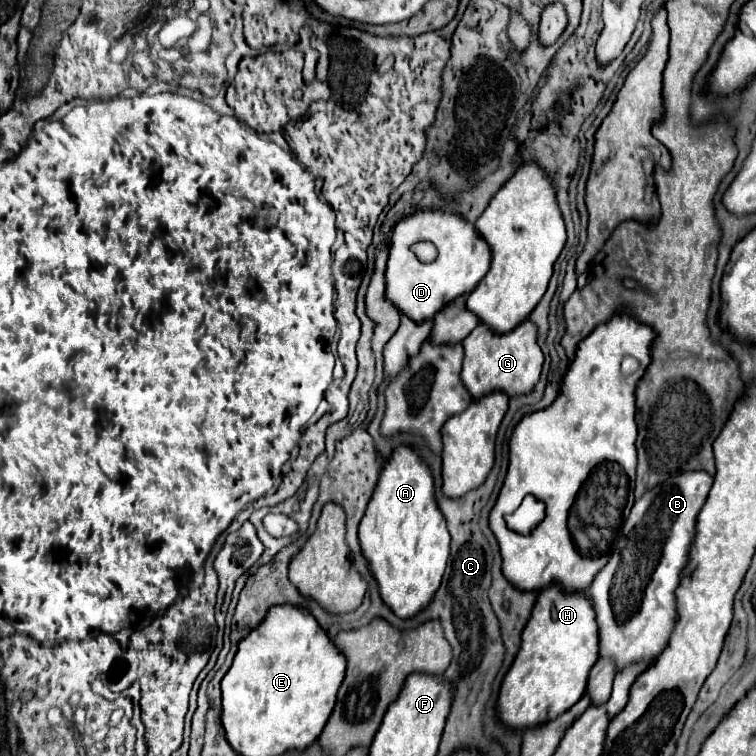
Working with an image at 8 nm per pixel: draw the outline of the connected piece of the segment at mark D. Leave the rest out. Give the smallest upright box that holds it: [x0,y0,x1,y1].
[387,209,491,321]

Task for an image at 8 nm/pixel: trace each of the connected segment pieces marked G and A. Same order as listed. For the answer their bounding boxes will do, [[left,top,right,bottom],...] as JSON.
[[461,319,545,399],[359,445,449,619]]

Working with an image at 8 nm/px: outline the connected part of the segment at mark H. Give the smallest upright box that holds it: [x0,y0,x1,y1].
[497,585,599,727]

